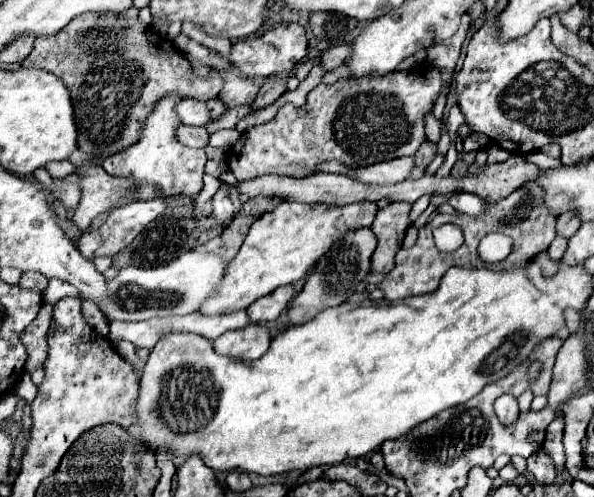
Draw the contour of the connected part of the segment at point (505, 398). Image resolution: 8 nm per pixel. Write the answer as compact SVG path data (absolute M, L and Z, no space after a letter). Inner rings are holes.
M502 395L494 403L494 411L502 425L512 425L518 419L518 401L512 395Z

